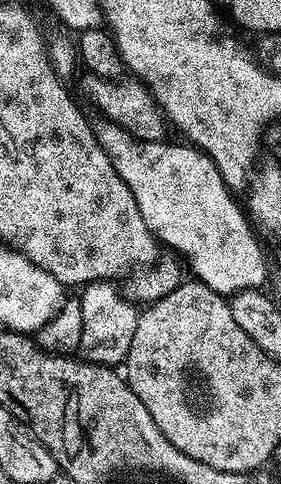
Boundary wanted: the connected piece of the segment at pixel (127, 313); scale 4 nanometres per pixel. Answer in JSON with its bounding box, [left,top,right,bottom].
[78,281,140,366]

